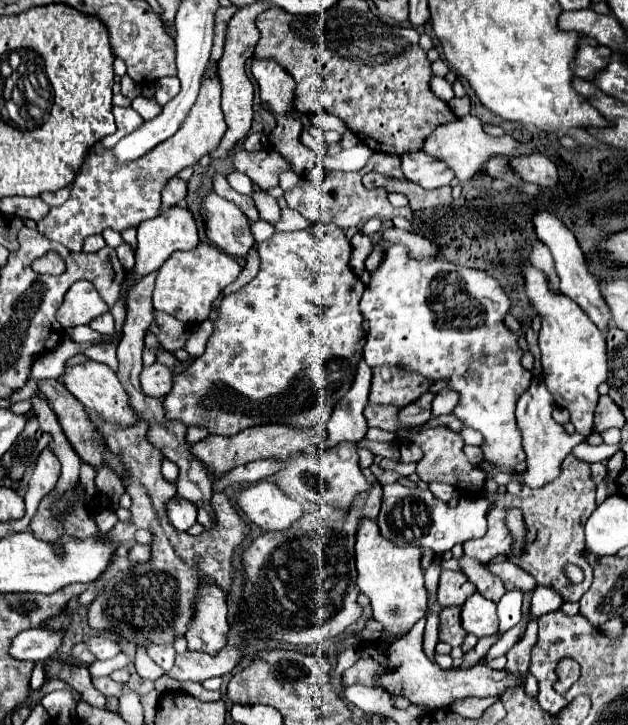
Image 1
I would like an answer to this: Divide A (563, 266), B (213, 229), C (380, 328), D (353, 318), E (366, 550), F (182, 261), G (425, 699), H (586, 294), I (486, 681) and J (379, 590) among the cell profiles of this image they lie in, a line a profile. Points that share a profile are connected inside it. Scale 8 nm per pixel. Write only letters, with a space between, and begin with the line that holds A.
A H
B
C
D
E J
F
G I

